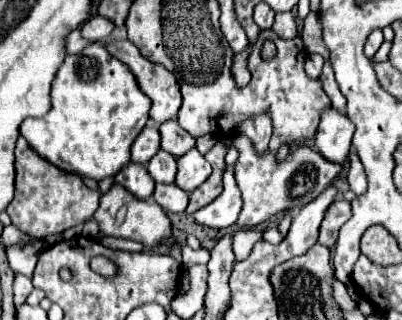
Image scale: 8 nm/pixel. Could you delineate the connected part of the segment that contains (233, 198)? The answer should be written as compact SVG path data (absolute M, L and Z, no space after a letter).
M233 166L225 168L223 182L225 182L225 186L223 186L221 196L193 214L199 224L215 228L215 230L225 230L225 228L233 226L237 222L241 208L243 208L243 198L237 188L237 182L235 182Z

